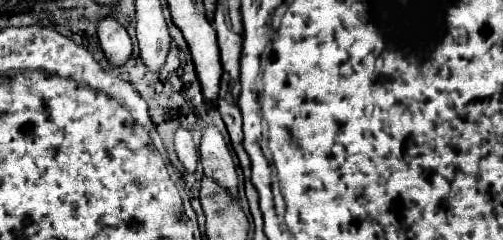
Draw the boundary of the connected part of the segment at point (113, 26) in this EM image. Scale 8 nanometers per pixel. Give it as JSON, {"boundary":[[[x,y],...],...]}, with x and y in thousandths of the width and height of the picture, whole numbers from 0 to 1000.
{"boundary":[[[211,71],[195,96],[195,154],[199,154],[199,196],[219,271],[239,279],[258,246],[262,229],[258,146],[227,71]]]}

